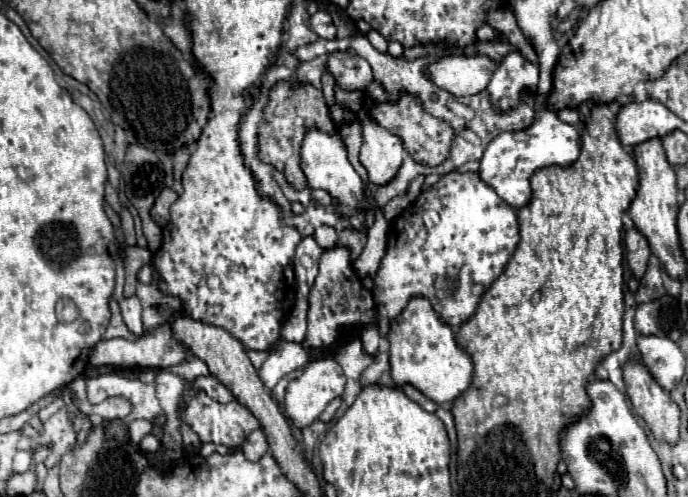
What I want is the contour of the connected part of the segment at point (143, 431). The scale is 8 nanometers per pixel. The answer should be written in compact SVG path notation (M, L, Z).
M134 419L134 421L130 423L128 431L130 431L132 443L140 443L140 439L152 431L152 423L146 421L146 419Z

